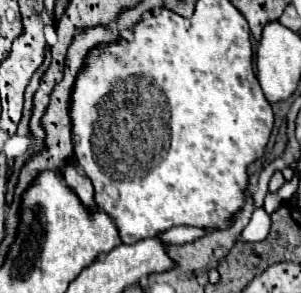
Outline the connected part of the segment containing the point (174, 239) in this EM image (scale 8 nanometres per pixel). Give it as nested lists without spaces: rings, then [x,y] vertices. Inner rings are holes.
[[[173,227],[165,233],[161,233],[161,241],[163,243],[169,243],[169,245],[183,245],[183,243],[189,243],[189,241],[195,241],[195,239],[201,239],[205,237],[207,233],[211,233],[213,229],[197,229],[197,227]]]

